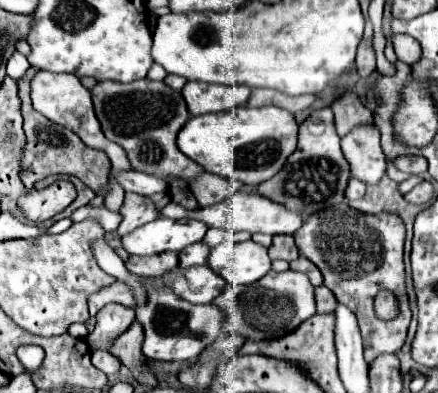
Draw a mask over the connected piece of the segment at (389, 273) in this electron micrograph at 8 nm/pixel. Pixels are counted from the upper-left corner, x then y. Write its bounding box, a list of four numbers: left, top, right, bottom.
[294,203,410,365]

